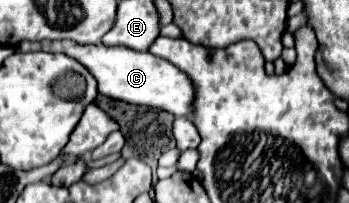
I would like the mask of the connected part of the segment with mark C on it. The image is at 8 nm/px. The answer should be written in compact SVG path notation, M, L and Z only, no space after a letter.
M42 40L42 42L22 42L18 46L22 52L62 52L70 58L76 58L80 64L90 68L94 78L98 80L98 92L110 96L114 100L124 100L138 106L150 106L166 110L174 116L192 116L192 100L196 100L194 82L174 64L150 54L150 52L136 52L130 48L108 48L104 44L76 44L72 40Z

